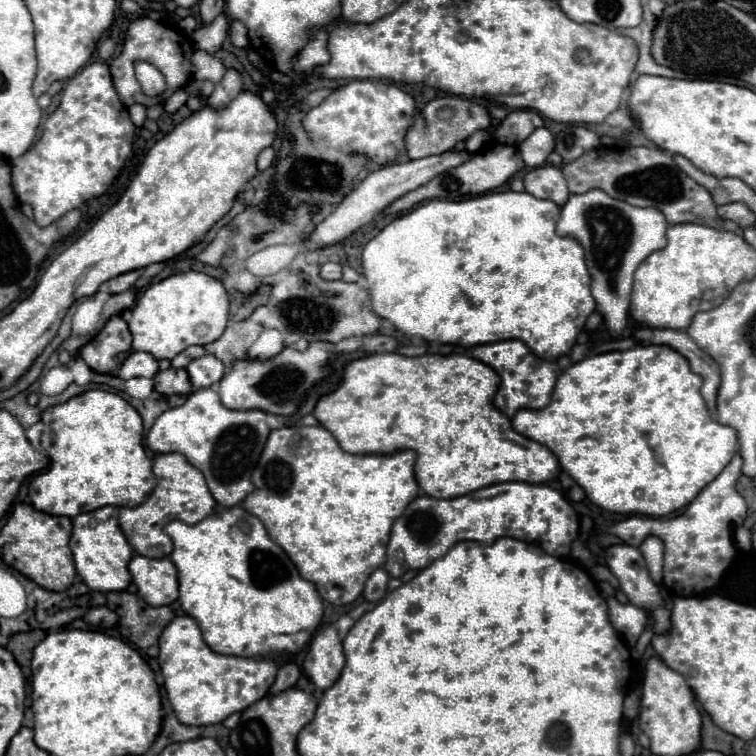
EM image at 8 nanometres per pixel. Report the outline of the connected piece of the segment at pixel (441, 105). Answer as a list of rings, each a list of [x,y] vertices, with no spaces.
[[[454,95],[438,97],[434,101],[430,101],[420,111],[414,125],[408,129],[406,151],[408,151],[410,159],[422,159],[422,157],[428,157],[428,155],[446,153],[458,141],[464,141],[472,133],[476,133],[480,129],[488,129],[488,127],[490,127],[490,113],[488,113],[488,109],[484,105],[474,103],[474,101],[466,99],[466,97],[454,97]]]

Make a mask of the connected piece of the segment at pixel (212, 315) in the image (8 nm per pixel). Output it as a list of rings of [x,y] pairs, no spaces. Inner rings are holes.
[[[186,271],[186,273],[170,275],[154,285],[150,285],[144,291],[144,295],[138,299],[138,303],[134,305],[132,319],[128,323],[132,337],[134,337],[132,347],[134,347],[134,351],[150,353],[156,359],[174,359],[178,353],[182,353],[190,345],[208,345],[224,333],[226,321],[228,321],[228,305],[230,305],[230,299],[228,299],[228,293],[220,279],[200,273],[200,271]]]

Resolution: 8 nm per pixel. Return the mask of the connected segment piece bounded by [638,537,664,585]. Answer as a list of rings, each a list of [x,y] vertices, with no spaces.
[[[650,537],[650,539],[646,539],[638,549],[642,551],[642,555],[644,555],[644,559],[646,559],[650,577],[660,585],[660,583],[662,583],[662,555],[664,555],[662,541]]]

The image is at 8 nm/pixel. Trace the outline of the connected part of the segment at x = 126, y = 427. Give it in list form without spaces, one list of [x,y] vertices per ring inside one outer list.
[[[102,389],[80,393],[66,403],[48,407],[42,413],[42,421],[44,421],[42,449],[48,455],[50,465],[42,473],[38,473],[28,485],[28,495],[38,511],[46,511],[48,515],[76,517],[80,513],[90,513],[106,505],[138,507],[140,503],[146,501],[146,497],[156,487],[152,461],[146,457],[142,445],[142,437],[144,437],[142,417],[120,395]]]

